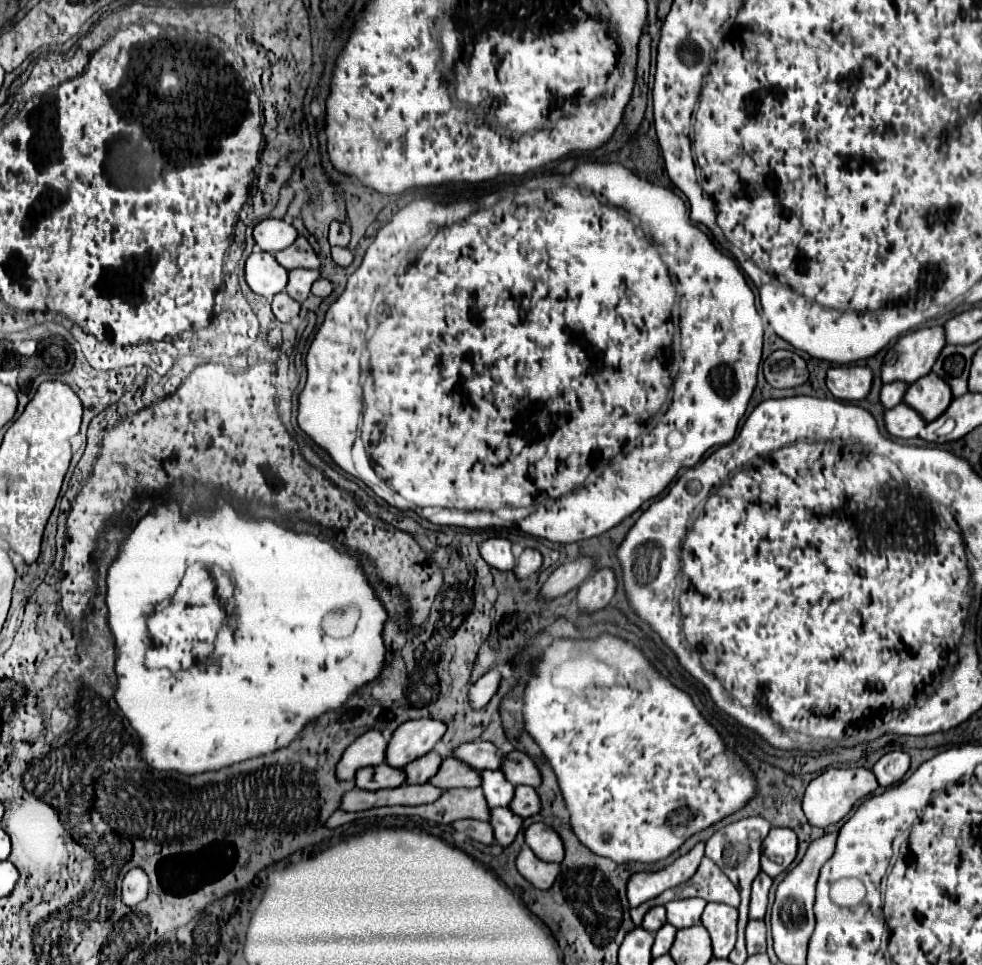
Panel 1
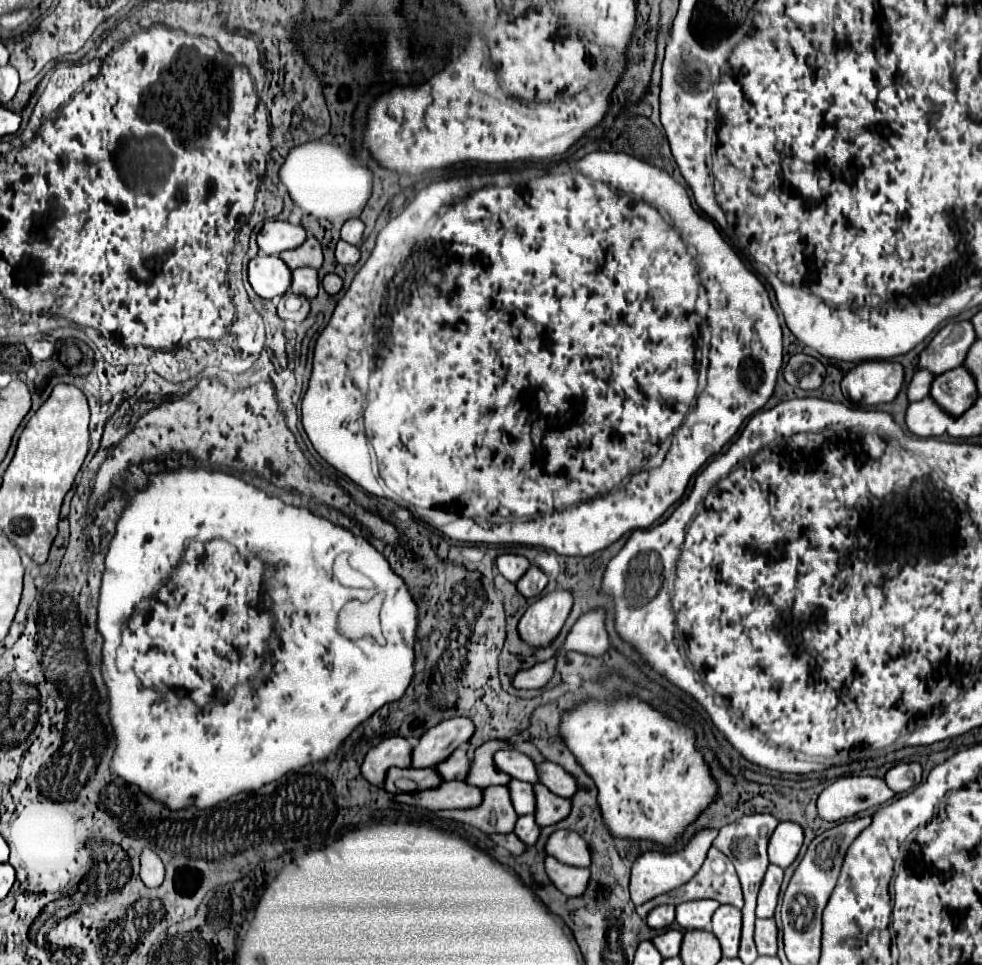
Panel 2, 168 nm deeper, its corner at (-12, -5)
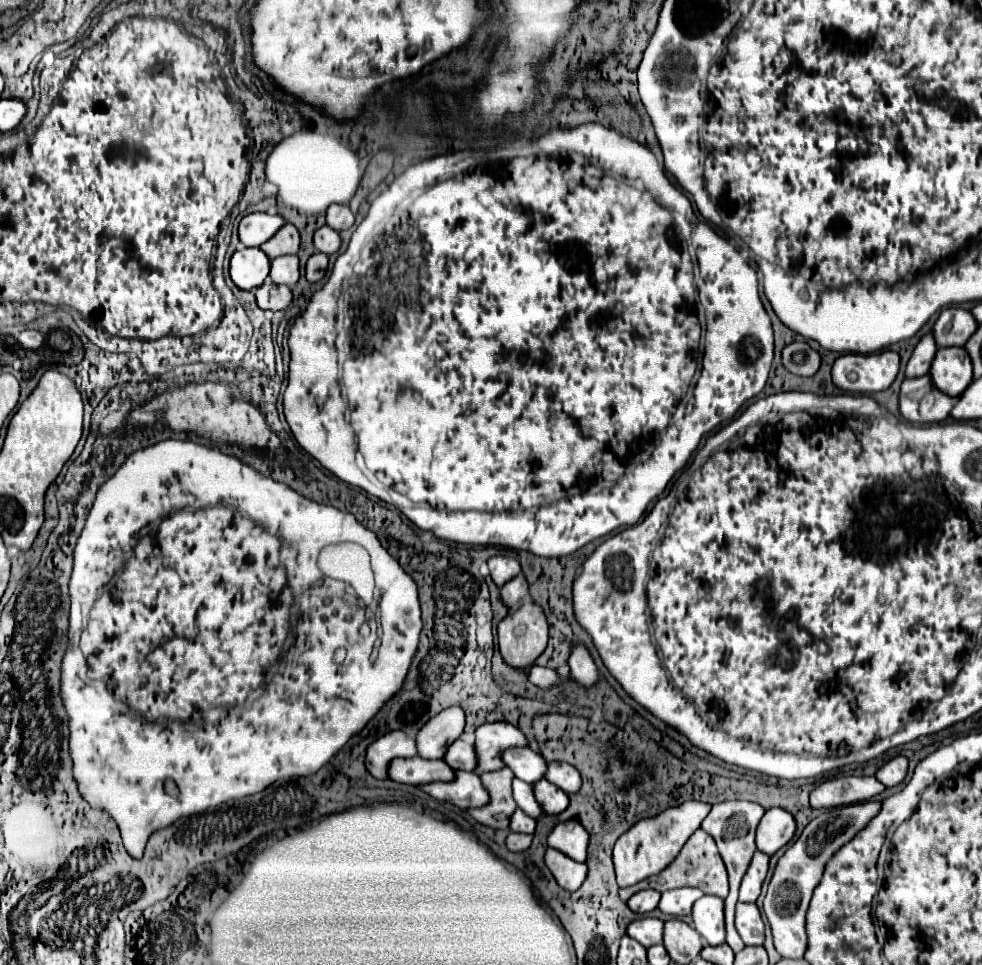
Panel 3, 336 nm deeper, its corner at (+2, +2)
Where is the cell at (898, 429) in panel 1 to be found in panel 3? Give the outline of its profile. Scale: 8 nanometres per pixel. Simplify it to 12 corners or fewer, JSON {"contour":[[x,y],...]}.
{"contour":[[930,375],[904,379],[900,413],[912,423],[944,421],[958,397]]}

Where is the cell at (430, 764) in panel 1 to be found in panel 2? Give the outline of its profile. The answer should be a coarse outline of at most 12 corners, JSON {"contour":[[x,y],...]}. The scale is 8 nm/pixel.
{"contour":[[458,748],[434,768],[442,780],[464,780],[470,770]]}

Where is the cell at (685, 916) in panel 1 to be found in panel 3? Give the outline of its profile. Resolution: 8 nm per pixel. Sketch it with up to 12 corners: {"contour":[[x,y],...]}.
{"contour":[[692,887],[664,891],[658,909],[672,917],[690,915],[704,893]]}

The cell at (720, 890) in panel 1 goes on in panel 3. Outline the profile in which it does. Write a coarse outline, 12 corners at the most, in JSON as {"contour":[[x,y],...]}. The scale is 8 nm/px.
{"contour":[[696,829],[658,875],[622,887],[628,901],[642,889],[698,887],[728,895],[728,875],[714,839]]}

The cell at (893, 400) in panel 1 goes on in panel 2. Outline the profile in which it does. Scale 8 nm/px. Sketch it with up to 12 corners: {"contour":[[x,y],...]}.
{"contour":[[918,370],[908,384],[910,402],[924,400],[930,392],[932,374]]}

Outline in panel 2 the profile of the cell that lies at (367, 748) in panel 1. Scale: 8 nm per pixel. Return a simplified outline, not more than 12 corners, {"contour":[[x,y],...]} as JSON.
{"contour":[[386,738],[366,754],[362,776],[382,784],[388,768],[408,768],[412,746]]}

